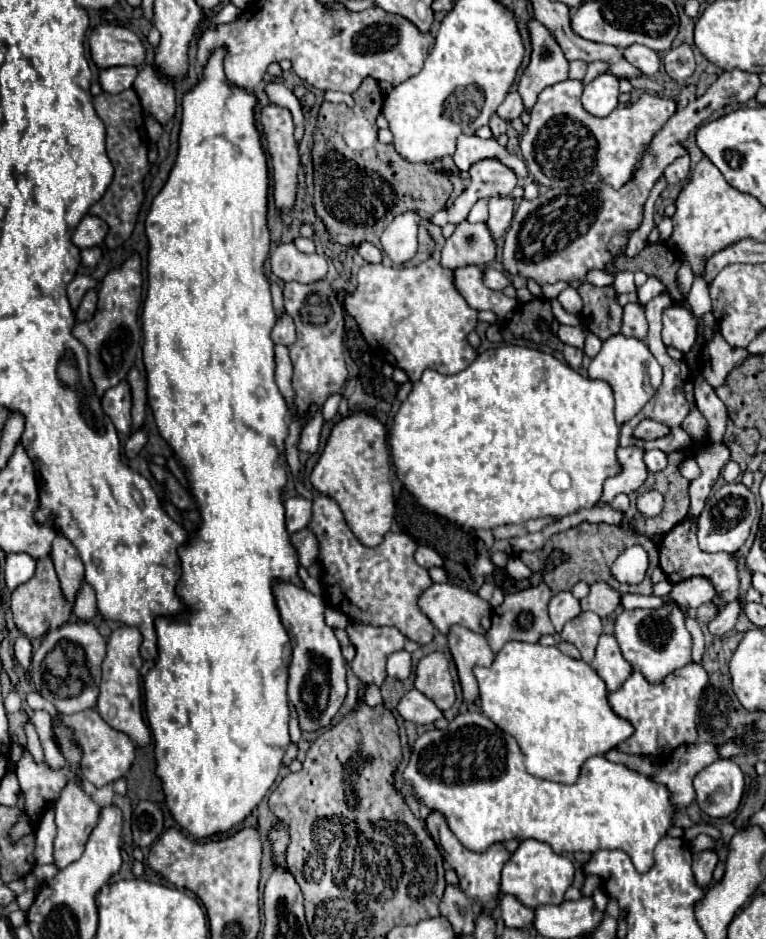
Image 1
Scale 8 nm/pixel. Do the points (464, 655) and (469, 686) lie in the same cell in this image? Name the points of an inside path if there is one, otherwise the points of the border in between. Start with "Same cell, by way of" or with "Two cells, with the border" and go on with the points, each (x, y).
Same cell, by way of (465, 670)

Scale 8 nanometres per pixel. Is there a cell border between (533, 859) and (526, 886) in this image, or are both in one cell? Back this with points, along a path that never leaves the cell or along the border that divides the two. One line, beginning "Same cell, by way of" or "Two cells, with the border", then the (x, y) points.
Same cell, by way of (528, 873)

